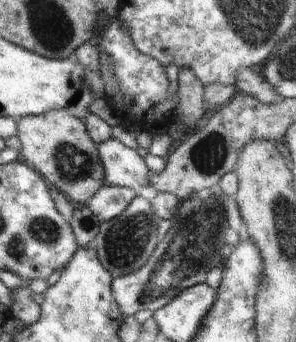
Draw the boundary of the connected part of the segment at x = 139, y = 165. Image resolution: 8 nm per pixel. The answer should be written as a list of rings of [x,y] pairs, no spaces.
[[[112,137],[97,145],[97,150],[103,162],[105,184],[131,188],[137,195],[145,192],[145,188],[149,186],[148,168],[135,149]]]

